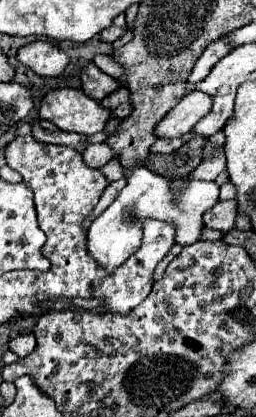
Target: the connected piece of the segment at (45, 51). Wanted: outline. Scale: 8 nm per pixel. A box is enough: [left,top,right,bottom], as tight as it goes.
[17,40,69,76]

